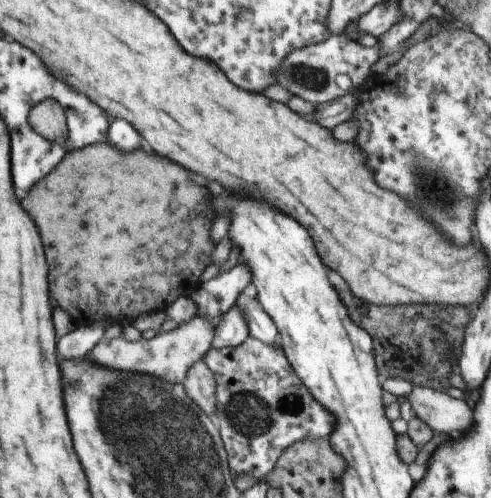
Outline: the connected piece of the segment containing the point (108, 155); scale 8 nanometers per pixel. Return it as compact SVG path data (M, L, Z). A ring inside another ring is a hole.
M109 144L85 146L83 150L67 154L67 158L59 162L59 170L43 178L23 200L23 210L39 222L39 234L43 234L43 246L47 246L47 258L51 258L51 302L65 310L77 326L90 325L93 320L123 326L145 312L165 311L175 298L171 294L161 296L163 292L177 292L177 282L179 292L183 292L187 286L183 280L199 280L213 250L210 233L215 214L207 206L209 192L193 182L189 174L187 180L181 182L179 168L181 166L165 158L149 158L143 150L119 154ZM53 216L63 218L55 222Z

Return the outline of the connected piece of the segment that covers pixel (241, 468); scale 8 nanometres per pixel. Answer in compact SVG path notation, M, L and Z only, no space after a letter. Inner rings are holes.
M248 336L241 345L235 348L227 347L220 349L209 349L203 358L203 362L211 369L216 390L216 414L212 418L214 419L214 424L217 426L220 437L222 438L222 445L226 449L226 458L229 463L229 471L231 478L235 480L237 476L250 476L254 479L265 478L274 465L277 464L278 458L281 456L287 448L294 444L295 441L304 439L305 437L323 438L328 437L330 433L334 430L334 425L336 424L336 418L327 410L324 409L320 402L317 402L302 382L302 379L298 377L293 367L288 362L286 355L284 354L281 346L268 345L267 343L261 342L259 339Z

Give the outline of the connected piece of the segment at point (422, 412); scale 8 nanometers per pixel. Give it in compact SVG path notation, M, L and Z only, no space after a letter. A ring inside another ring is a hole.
M413 386L401 400L409 402L411 415L421 419L432 431L459 436L471 424L467 401L452 398L444 392Z

